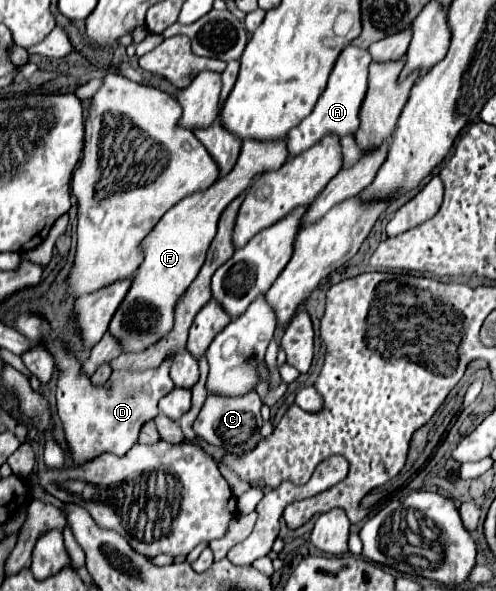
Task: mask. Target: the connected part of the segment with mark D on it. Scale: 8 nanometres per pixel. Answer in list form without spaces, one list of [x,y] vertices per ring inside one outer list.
[[[45,339],[43,347],[51,353],[55,369],[59,371],[55,393],[57,415],[61,419],[69,455],[75,467],[83,467],[101,453],[113,453],[117,457],[123,457],[137,443],[141,427],[159,415],[157,401],[175,387],[169,377],[169,361],[165,361],[165,365],[157,369],[157,373],[153,373],[153,369],[123,369],[113,371],[105,385],[93,385],[81,369],[83,361],[75,353],[71,353],[65,343],[57,339]]]

